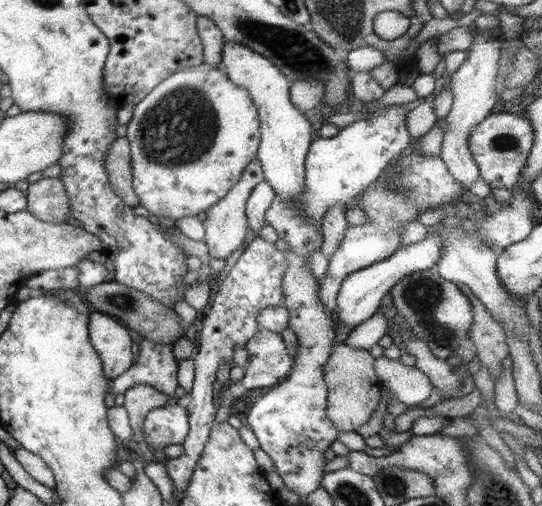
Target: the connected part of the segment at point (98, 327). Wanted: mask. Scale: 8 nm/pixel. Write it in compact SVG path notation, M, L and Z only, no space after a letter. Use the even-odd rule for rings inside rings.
M101 312L87 313L88 337L101 360L103 376L113 381L131 367L131 336L115 318Z

